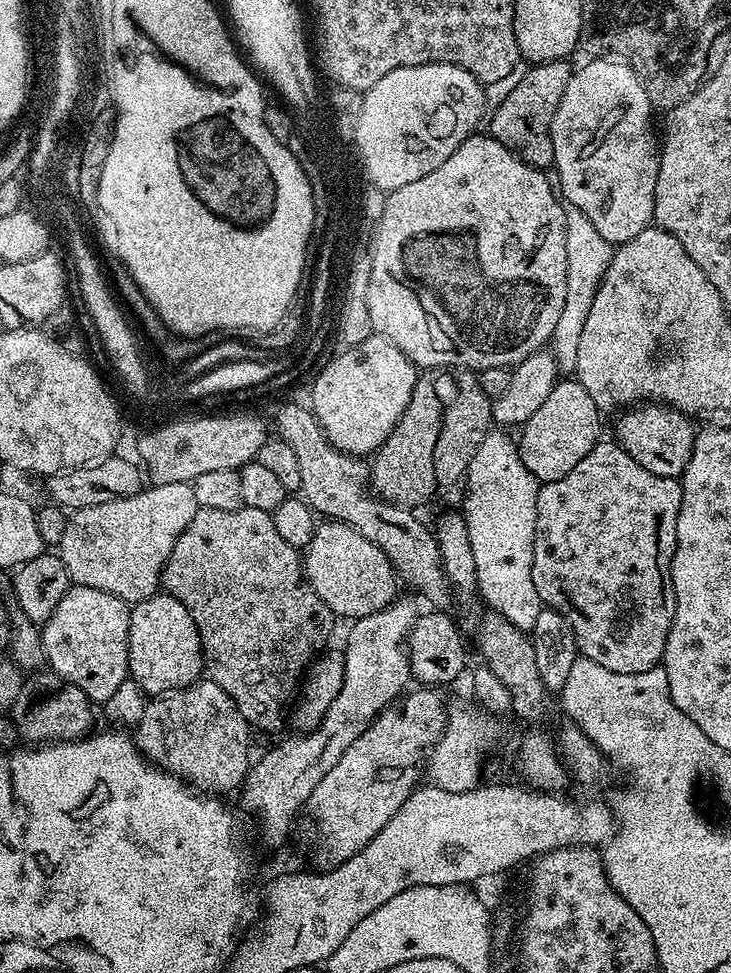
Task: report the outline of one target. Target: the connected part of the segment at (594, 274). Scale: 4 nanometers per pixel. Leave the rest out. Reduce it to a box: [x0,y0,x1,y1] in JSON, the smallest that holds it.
[550,207,614,374]

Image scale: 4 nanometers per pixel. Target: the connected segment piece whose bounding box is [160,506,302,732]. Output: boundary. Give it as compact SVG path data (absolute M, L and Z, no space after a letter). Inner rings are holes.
M243 506L235 508L232 512L197 507L194 518L186 526L184 533L176 540L174 550L170 550L168 561L164 563L164 572L160 575L163 591L167 595L178 598L178 602L182 602L182 606L186 606L186 610L190 610L190 618L194 618L194 626L200 635L200 650L204 654L203 671L206 673L207 679L213 680L215 684L222 686L222 690L226 690L226 694L230 694L238 714L242 714L242 718L248 725L253 729L261 728L264 732L276 732L279 730L280 723L286 720L286 709L278 706L278 702L272 702L270 694L264 694L264 692L254 690L254 688L248 686L248 668L256 668L256 664L254 664L256 660L252 660L254 658L254 636L260 636L260 632L264 632L264 608L270 610L270 612L274 612L274 610L278 612L278 598L274 600L272 590L278 590L278 582L284 578L284 574L294 574L294 560L302 560L301 555L297 552L297 549L288 545L286 538L279 536L278 530L274 530L272 517L269 513Z

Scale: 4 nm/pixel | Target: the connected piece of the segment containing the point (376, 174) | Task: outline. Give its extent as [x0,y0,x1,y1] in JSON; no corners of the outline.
[354,62,486,193]

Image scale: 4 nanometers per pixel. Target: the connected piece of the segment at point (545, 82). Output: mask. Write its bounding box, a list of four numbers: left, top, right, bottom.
[487,59,574,170]

